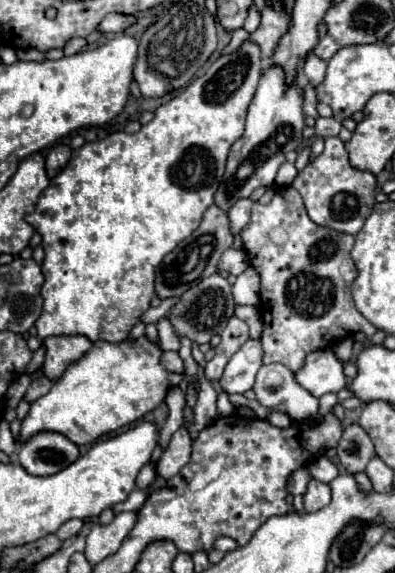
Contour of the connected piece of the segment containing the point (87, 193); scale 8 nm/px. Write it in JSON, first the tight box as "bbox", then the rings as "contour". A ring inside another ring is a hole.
{"bbox":[25,40,261,342],"contour":[[[251,40],[243,42],[241,48],[233,50],[231,54],[223,54],[219,56],[207,70],[203,76],[195,78],[179,96],[175,96],[173,100],[169,100],[167,104],[159,106],[155,110],[155,116],[149,124],[141,126],[141,130],[137,134],[127,134],[127,132],[111,132],[109,136],[105,136],[99,142],[87,142],[85,146],[81,146],[79,150],[73,150],[73,156],[69,160],[69,164],[63,168],[63,172],[55,178],[51,178],[49,186],[41,192],[39,202],[35,212],[27,214],[25,220],[43,236],[43,250],[45,250],[45,260],[41,264],[43,270],[43,286],[41,286],[41,298],[43,298],[43,312],[39,316],[39,320],[35,322],[37,328],[37,336],[41,340],[49,338],[49,336],[75,336],[75,334],[83,334],[87,336],[91,342],[97,340],[107,340],[107,342],[121,342],[121,324],[129,322],[135,324],[139,320],[139,316],[143,314],[143,310],[149,310],[149,302],[151,298],[155,298],[155,288],[153,288],[153,280],[155,280],[155,268],[161,264],[161,260],[165,258],[165,254],[169,254],[181,240],[185,240],[199,224],[203,218],[203,212],[213,204],[213,196],[215,190],[219,188],[219,182],[223,178],[225,172],[225,162],[227,162],[227,154],[229,148],[233,146],[233,142],[237,138],[243,136],[245,130],[245,114],[249,108],[249,102],[257,90],[259,78],[261,78],[261,52],[259,46]],[[131,308],[129,314],[123,314],[123,310]]]}

